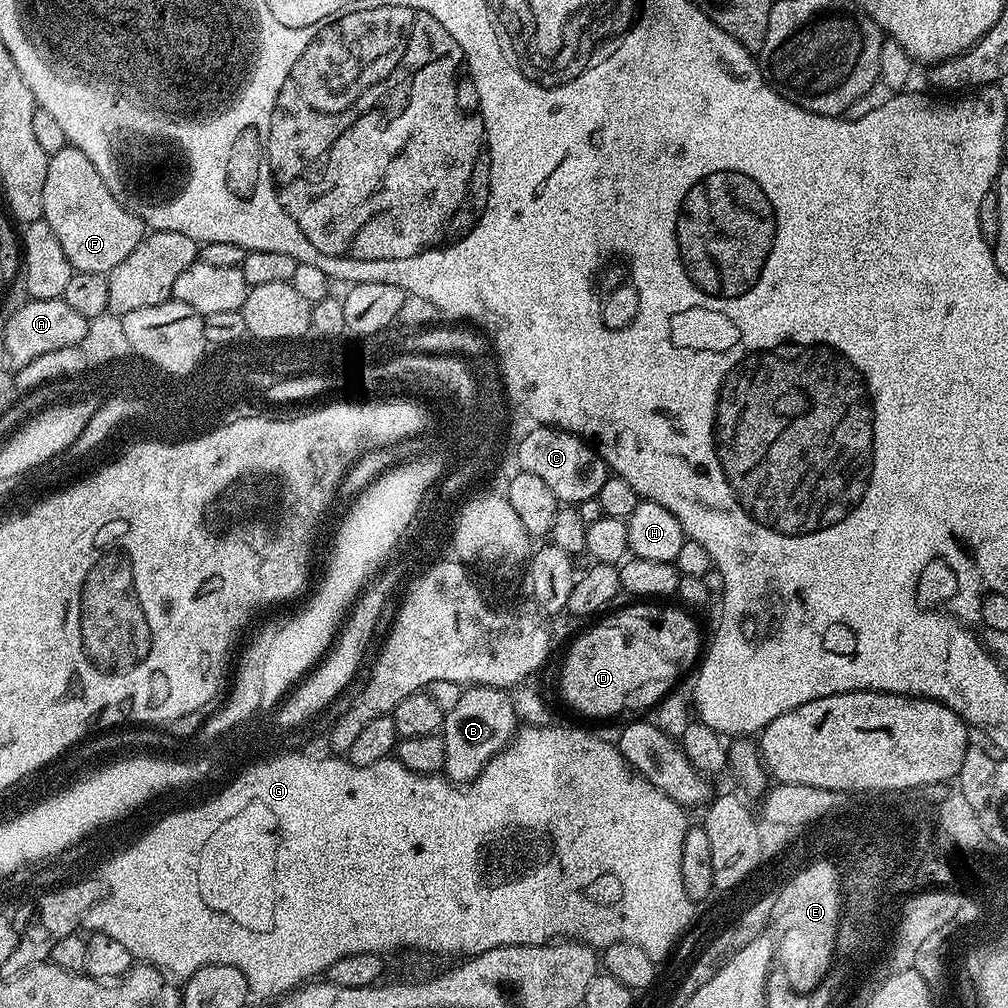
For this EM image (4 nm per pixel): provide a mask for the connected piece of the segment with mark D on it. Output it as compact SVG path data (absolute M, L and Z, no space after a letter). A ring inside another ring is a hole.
M615 623L600 624L588 630L581 631L567 645L568 653L560 668L560 696L584 716L616 716L635 688L656 684L678 672L677 665L672 664L666 654L650 646L650 642L633 638Z

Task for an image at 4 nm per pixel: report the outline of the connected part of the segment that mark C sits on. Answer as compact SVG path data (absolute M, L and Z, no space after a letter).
M554 429L532 433L524 440L523 447L514 451L519 471L535 474L550 486L550 494L564 506L578 506L586 498L598 496L602 486L610 477L610 469L599 452L586 440L572 432Z

